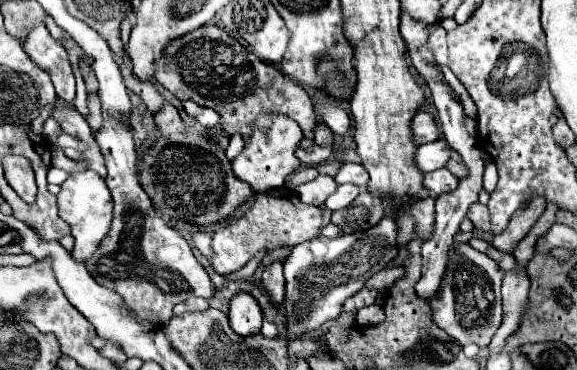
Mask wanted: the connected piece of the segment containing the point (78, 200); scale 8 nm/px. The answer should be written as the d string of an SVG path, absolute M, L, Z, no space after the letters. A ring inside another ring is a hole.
M89 169L81 171L81 173L71 173L67 177L67 181L61 185L61 191L57 195L57 205L59 205L61 219L65 223L69 223L71 235L75 235L75 247L73 247L71 255L77 261L87 263L111 227L113 199L109 195L105 181L95 171L89 171Z

